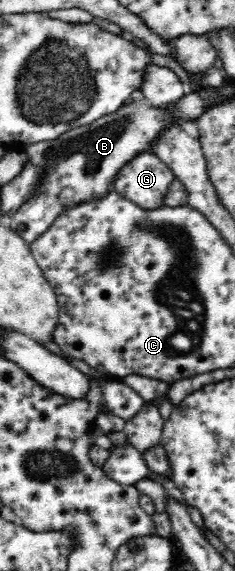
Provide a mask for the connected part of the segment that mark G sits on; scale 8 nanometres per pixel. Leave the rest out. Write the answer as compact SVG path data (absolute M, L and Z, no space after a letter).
M152 152L142 153L132 159L120 173L112 191L133 201L142 209L158 209L175 175L158 156Z

